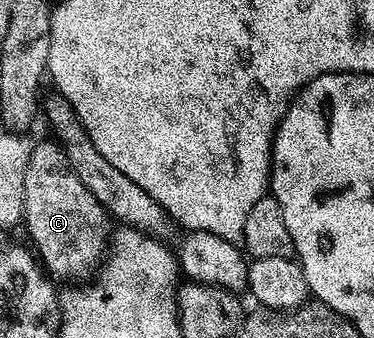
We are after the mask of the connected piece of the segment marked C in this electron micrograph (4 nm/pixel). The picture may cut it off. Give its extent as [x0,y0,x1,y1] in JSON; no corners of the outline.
[23,141,111,284]

